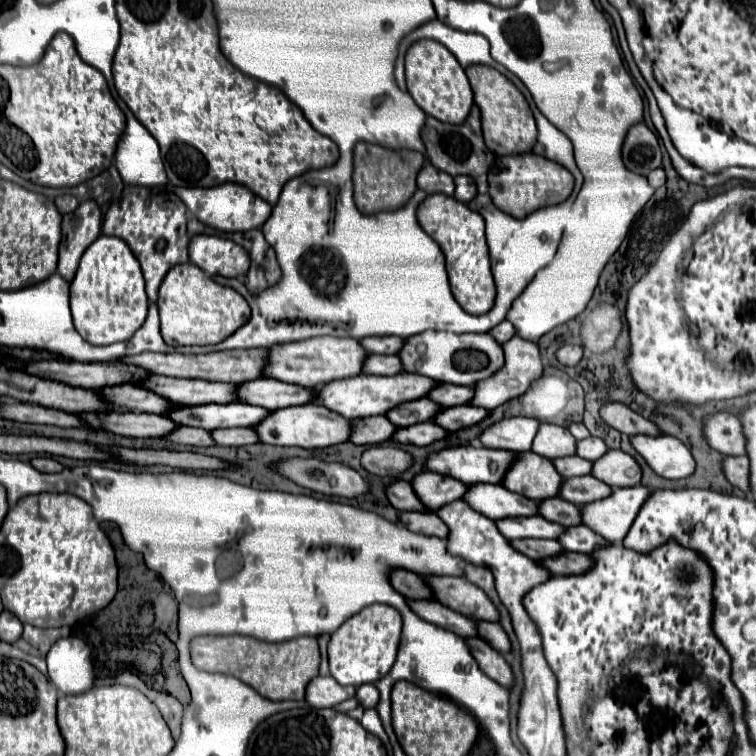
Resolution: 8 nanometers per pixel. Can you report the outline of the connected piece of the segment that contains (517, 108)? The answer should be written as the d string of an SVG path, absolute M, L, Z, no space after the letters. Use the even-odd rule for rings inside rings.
M469 66L465 72L475 94L475 104L481 108L483 138L487 148L497 156L531 152L537 142L537 124L525 96L517 90L517 86L491 66Z

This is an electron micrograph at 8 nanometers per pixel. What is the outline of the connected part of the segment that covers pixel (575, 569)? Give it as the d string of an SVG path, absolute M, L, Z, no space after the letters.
M563 552L559 556L547 558L541 562L549 572L555 576L573 576L573 574L585 574L593 566L593 558L589 554L577 554L577 552Z

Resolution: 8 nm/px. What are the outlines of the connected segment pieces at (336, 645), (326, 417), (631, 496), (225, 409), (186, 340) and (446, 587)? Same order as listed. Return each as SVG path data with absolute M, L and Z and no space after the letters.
M373 604L363 608L359 614L349 618L345 624L341 624L339 630L331 634L329 640L331 676L341 686L349 686L349 684L361 686L367 682L377 682L379 678L387 676L397 656L401 628L403 628L403 620L397 608L387 604Z
M321 402L317 404L305 404L305 408L285 408L281 412L273 412L273 416L269 416L269 420L265 420L265 424L261 424L261 428L255 428L255 432L259 432L261 442L265 444L273 444L273 446L299 446L299 448L329 448L335 444L343 444L349 442L351 436L351 420L343 418L341 414L329 410L327 406L323 406Z
M641 484L633 488L613 490L613 496L581 508L581 512L585 512L585 526L589 526L609 542L619 544L629 532L633 520L637 518L651 492L653 488Z
M203 404L203 406L189 406L181 408L181 412L171 412L173 420L181 420L185 426L201 426L205 430L217 428L235 428L245 426L253 428L261 424L271 410L253 406L253 404Z
M177 264L169 270L169 276L165 276L165 284L159 288L159 316L161 316L161 334L163 340L169 346L207 346L207 344L219 344L233 332L237 332L251 316L249 304L245 298L235 292L233 288L217 284L213 278L209 278L199 266L195 264Z
M431 576L427 578L433 584L433 592L437 592L437 600L451 610L483 622L499 622L499 610L487 598L487 594L477 588L475 584L467 582L465 578L451 578L451 576Z

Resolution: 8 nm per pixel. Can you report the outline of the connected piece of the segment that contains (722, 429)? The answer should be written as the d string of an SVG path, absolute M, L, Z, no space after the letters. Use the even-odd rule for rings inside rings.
M717 412L713 416L707 416L705 436L709 436L709 444L713 444L713 448L717 448L717 452L725 456L747 454L747 438L743 434L743 424L733 414Z

